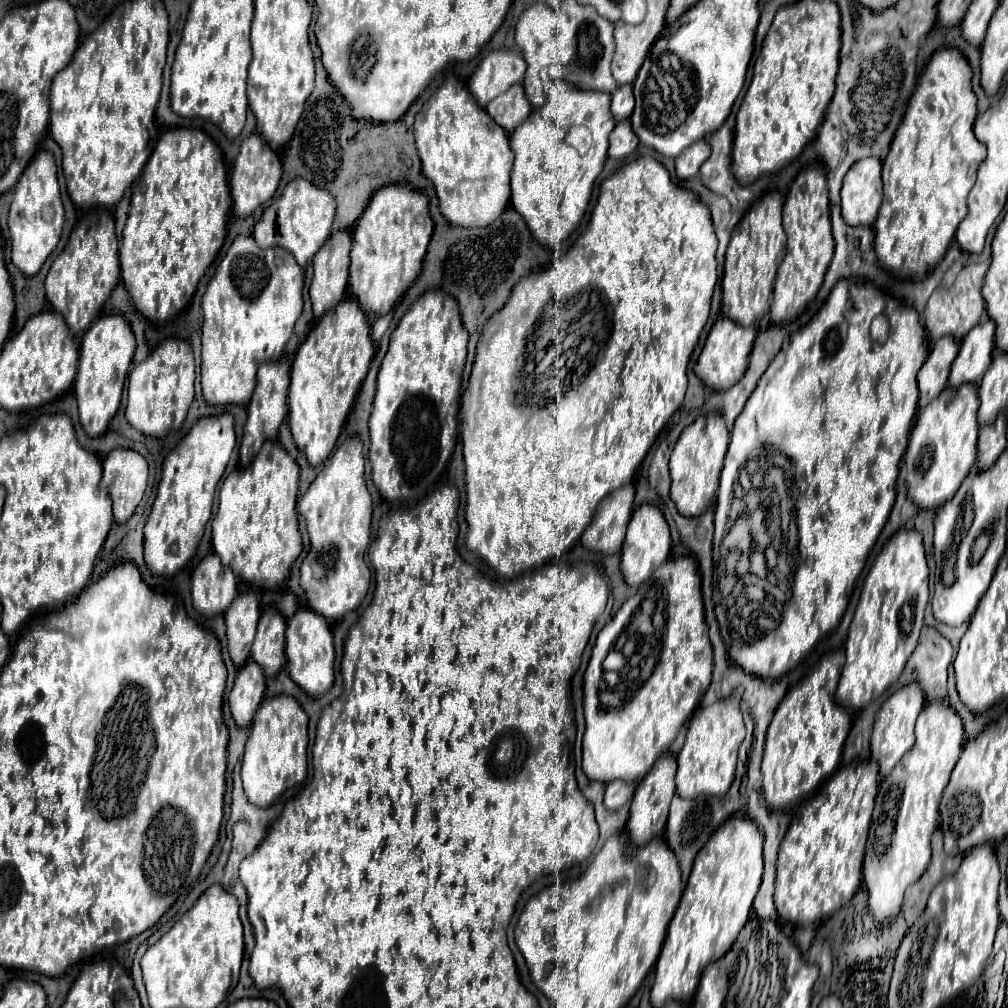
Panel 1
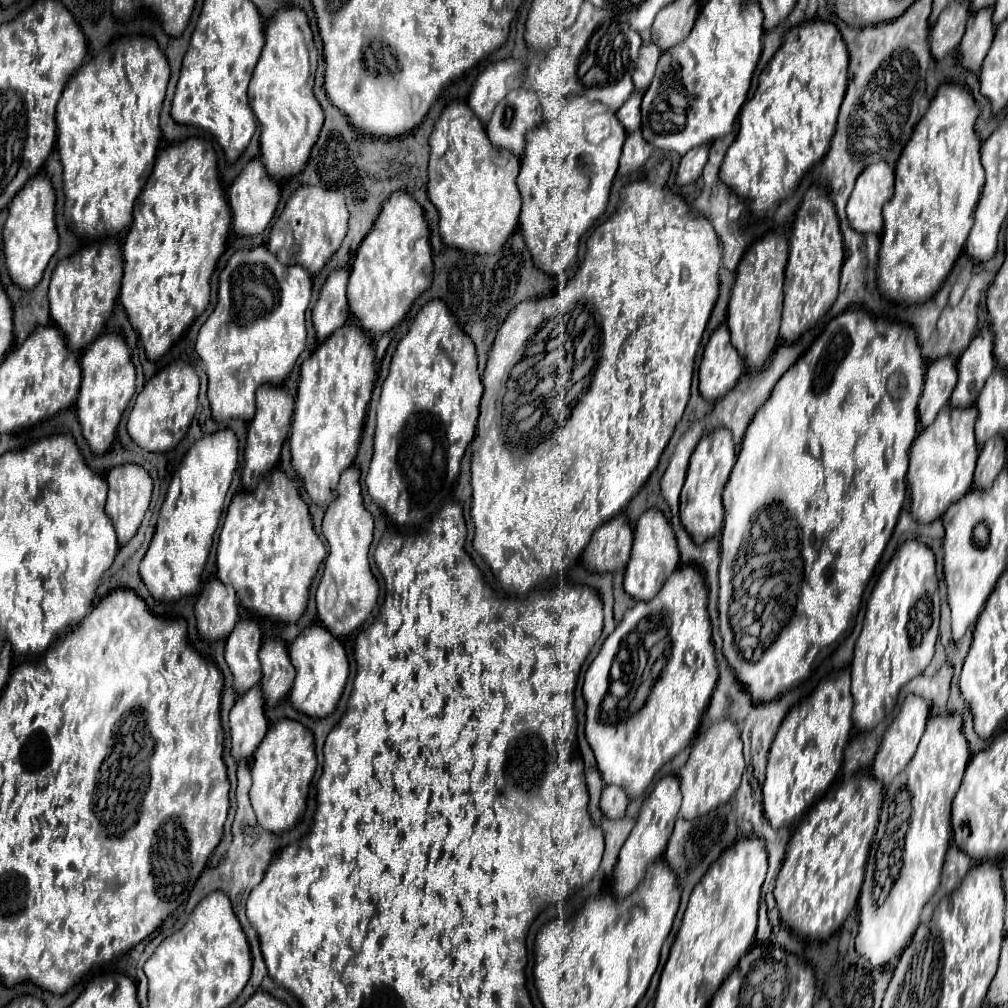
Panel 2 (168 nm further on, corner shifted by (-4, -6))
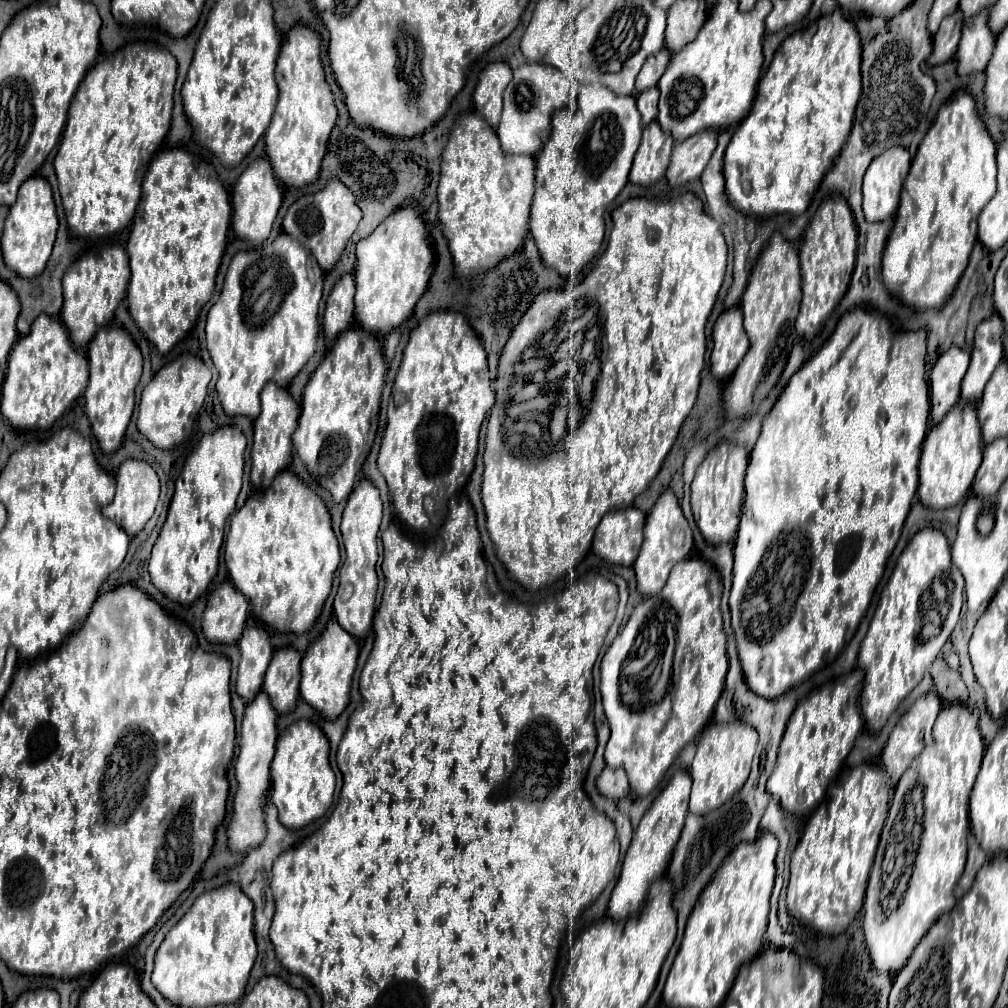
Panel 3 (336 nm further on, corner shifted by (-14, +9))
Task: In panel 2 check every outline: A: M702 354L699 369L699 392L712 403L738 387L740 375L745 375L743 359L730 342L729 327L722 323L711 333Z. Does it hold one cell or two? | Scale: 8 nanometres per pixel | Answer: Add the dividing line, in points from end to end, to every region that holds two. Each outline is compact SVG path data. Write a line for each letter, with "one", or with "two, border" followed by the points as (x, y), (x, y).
A: one

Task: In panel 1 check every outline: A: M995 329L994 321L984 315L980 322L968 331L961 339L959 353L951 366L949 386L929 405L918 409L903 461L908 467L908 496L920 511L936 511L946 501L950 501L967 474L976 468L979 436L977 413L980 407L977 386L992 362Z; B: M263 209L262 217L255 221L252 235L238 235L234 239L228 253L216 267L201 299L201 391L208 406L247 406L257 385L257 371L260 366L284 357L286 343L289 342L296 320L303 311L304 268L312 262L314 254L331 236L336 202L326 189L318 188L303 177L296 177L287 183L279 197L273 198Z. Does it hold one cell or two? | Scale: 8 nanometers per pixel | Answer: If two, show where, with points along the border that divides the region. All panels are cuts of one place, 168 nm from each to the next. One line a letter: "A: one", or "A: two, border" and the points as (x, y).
A: two, border (977, 385), (967, 382), (960, 384), (956, 388), (949, 386)
B: two, border (251, 235), (263, 247), (282, 246), (303, 268)

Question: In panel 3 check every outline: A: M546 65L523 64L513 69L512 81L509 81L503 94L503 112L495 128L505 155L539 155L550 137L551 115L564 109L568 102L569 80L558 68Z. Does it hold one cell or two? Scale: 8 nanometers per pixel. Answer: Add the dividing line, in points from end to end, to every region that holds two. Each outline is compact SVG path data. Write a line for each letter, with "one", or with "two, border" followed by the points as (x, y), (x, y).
A: one

